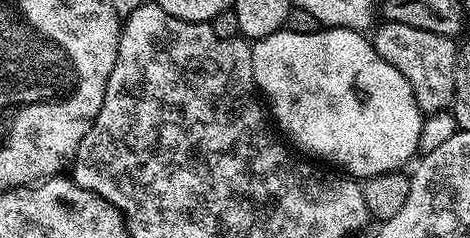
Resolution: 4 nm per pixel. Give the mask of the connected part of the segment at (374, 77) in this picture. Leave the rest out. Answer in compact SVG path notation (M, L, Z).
M342 27L319 29L315 33L291 33L282 29L271 33L267 37L256 40L252 44L252 49L251 69L253 70L253 82L256 83L258 92L263 96L264 102L271 112L272 122L279 128L282 136L289 135L290 140L288 139L288 142L298 152L304 153L314 160L326 159L327 162L334 163L337 166L334 168L340 169L346 176L358 181L370 179L379 173L385 173L387 171L400 171L406 166L404 163L409 158L412 160L418 154L417 146L421 143L421 118L423 118L423 112L417 106L411 85L403 77L403 73L399 73L399 69L395 69L395 65L391 65L378 57L377 50L373 47L372 42L362 32L343 29Z

